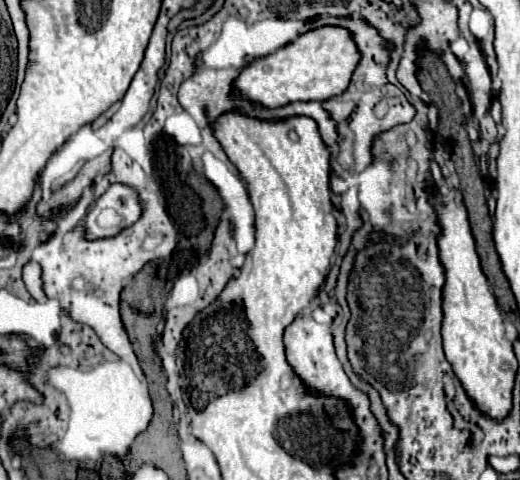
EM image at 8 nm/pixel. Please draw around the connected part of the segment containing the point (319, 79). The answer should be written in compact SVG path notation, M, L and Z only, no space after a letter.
M321 26L243 68L233 84L233 90L237 96L265 104L267 108L285 106L295 100L327 100L347 90L357 62L361 62L361 54L357 54L353 34L349 34L343 26Z

